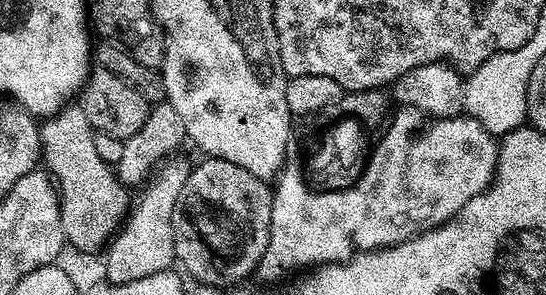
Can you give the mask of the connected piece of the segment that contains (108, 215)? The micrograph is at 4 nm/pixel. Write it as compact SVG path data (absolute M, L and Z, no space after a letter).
M80 104L66 105L53 116L44 118L39 128L41 161L53 178L61 199L61 230L65 233L65 240L81 251L100 254L111 234L130 212L130 190L121 184L116 172L97 154L93 138L95 131L91 123L87 123L87 115L83 115Z

